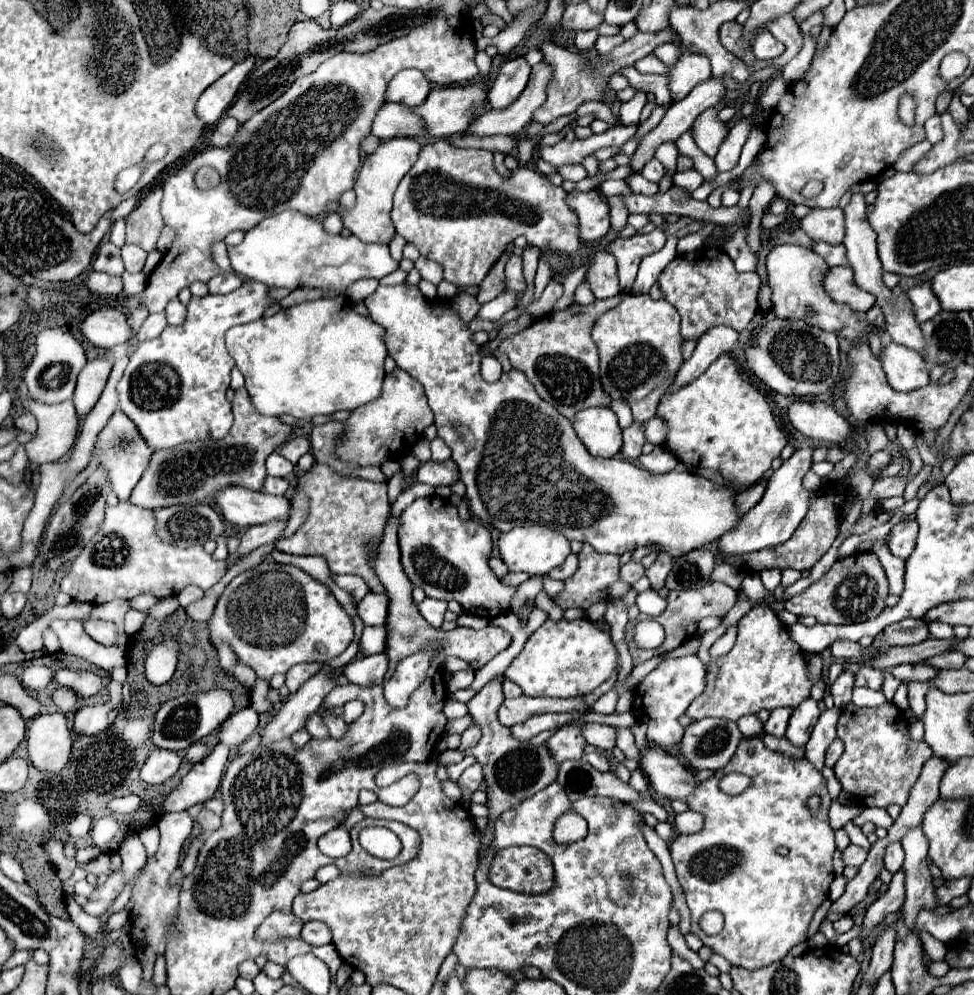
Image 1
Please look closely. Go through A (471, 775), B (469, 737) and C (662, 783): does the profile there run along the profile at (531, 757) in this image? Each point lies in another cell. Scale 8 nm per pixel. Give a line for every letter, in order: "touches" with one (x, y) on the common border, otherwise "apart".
A: touches (482, 768)
B: touches (479, 739)
C: apart

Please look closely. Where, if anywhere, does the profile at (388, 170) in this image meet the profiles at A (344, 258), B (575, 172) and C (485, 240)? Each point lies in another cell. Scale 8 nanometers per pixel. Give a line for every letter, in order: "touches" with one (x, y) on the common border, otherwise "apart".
A: touches (370, 242)
B: apart
C: touches (396, 190)

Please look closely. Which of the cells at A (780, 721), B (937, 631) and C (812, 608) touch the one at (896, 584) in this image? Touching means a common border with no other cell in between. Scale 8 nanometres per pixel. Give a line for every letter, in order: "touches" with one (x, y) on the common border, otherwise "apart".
A: apart
B: apart
C: touches (883, 568)

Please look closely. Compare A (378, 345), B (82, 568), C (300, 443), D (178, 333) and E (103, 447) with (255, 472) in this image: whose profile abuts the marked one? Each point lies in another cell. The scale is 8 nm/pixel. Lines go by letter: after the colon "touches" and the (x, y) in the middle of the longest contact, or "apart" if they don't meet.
A: touches (256, 407)
B: touches (140, 506)
C: touches (284, 443)
D: touches (208, 438)
E: touches (141, 477)

